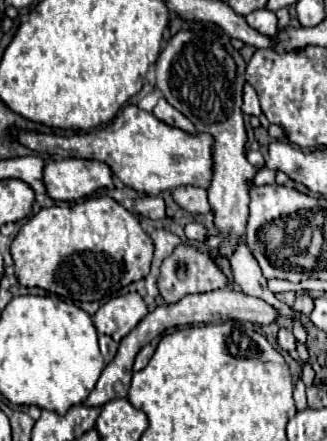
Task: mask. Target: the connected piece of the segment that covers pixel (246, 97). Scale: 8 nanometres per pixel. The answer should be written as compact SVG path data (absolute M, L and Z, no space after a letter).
M245 83L245 87L243 87L243 113L255 115L255 117L261 115L257 93L255 93L255 89L249 83Z

